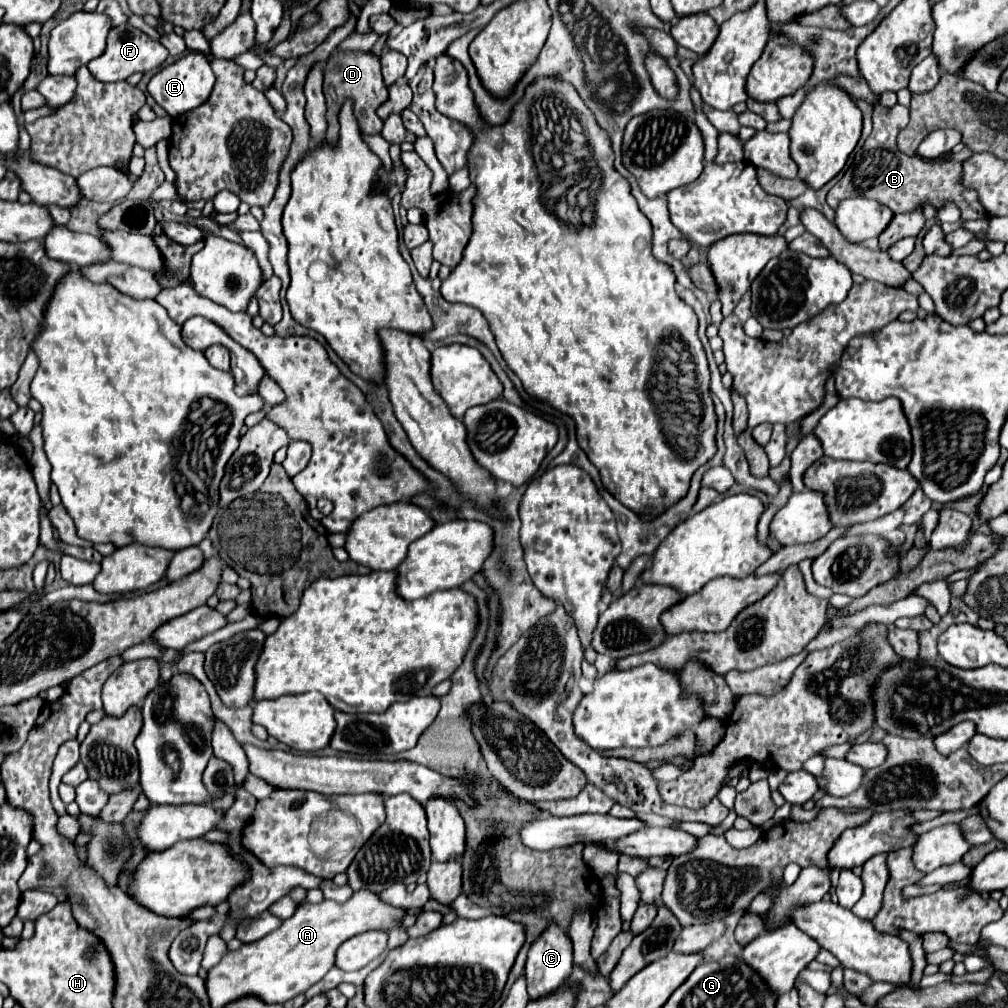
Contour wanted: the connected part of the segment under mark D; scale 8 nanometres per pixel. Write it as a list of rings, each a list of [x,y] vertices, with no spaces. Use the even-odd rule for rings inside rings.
[[[334,52],[330,60],[324,66],[324,96],[326,96],[326,118],[328,118],[328,132],[326,132],[326,142],[336,144],[338,142],[338,114],[342,110],[342,104],[346,98],[352,100],[354,116],[358,120],[358,128],[362,134],[380,134],[382,130],[382,120],[378,118],[376,110],[382,102],[388,98],[388,88],[384,86],[382,74],[380,74],[380,60],[372,56],[370,52]]]

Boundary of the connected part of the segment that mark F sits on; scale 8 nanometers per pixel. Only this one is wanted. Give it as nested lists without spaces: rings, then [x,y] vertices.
[[[126,22],[110,30],[104,54],[88,62],[88,70],[100,82],[118,82],[118,80],[126,80],[134,72],[148,72],[148,70],[160,68],[166,62],[166,58],[168,58],[168,50],[158,40],[148,38],[144,32],[140,32],[138,28]]]

